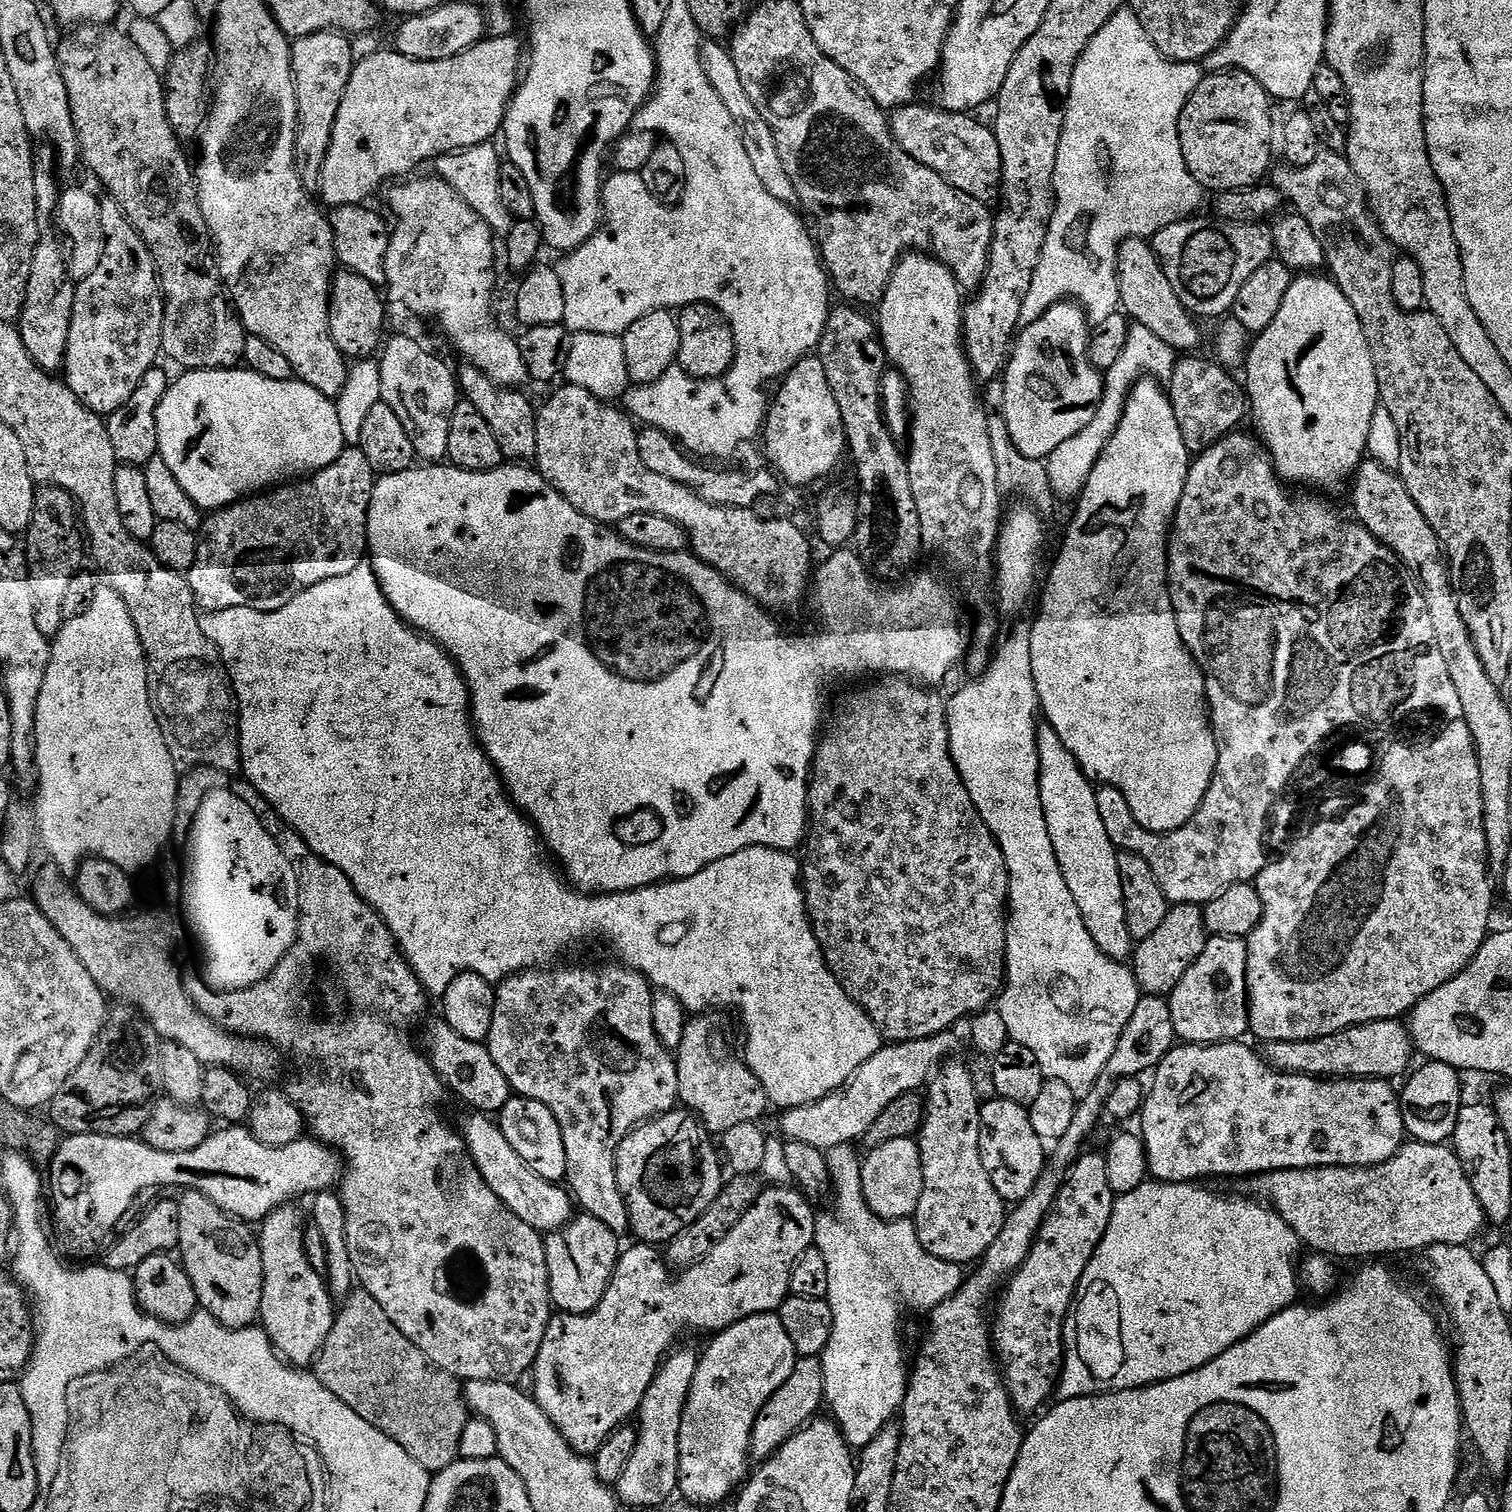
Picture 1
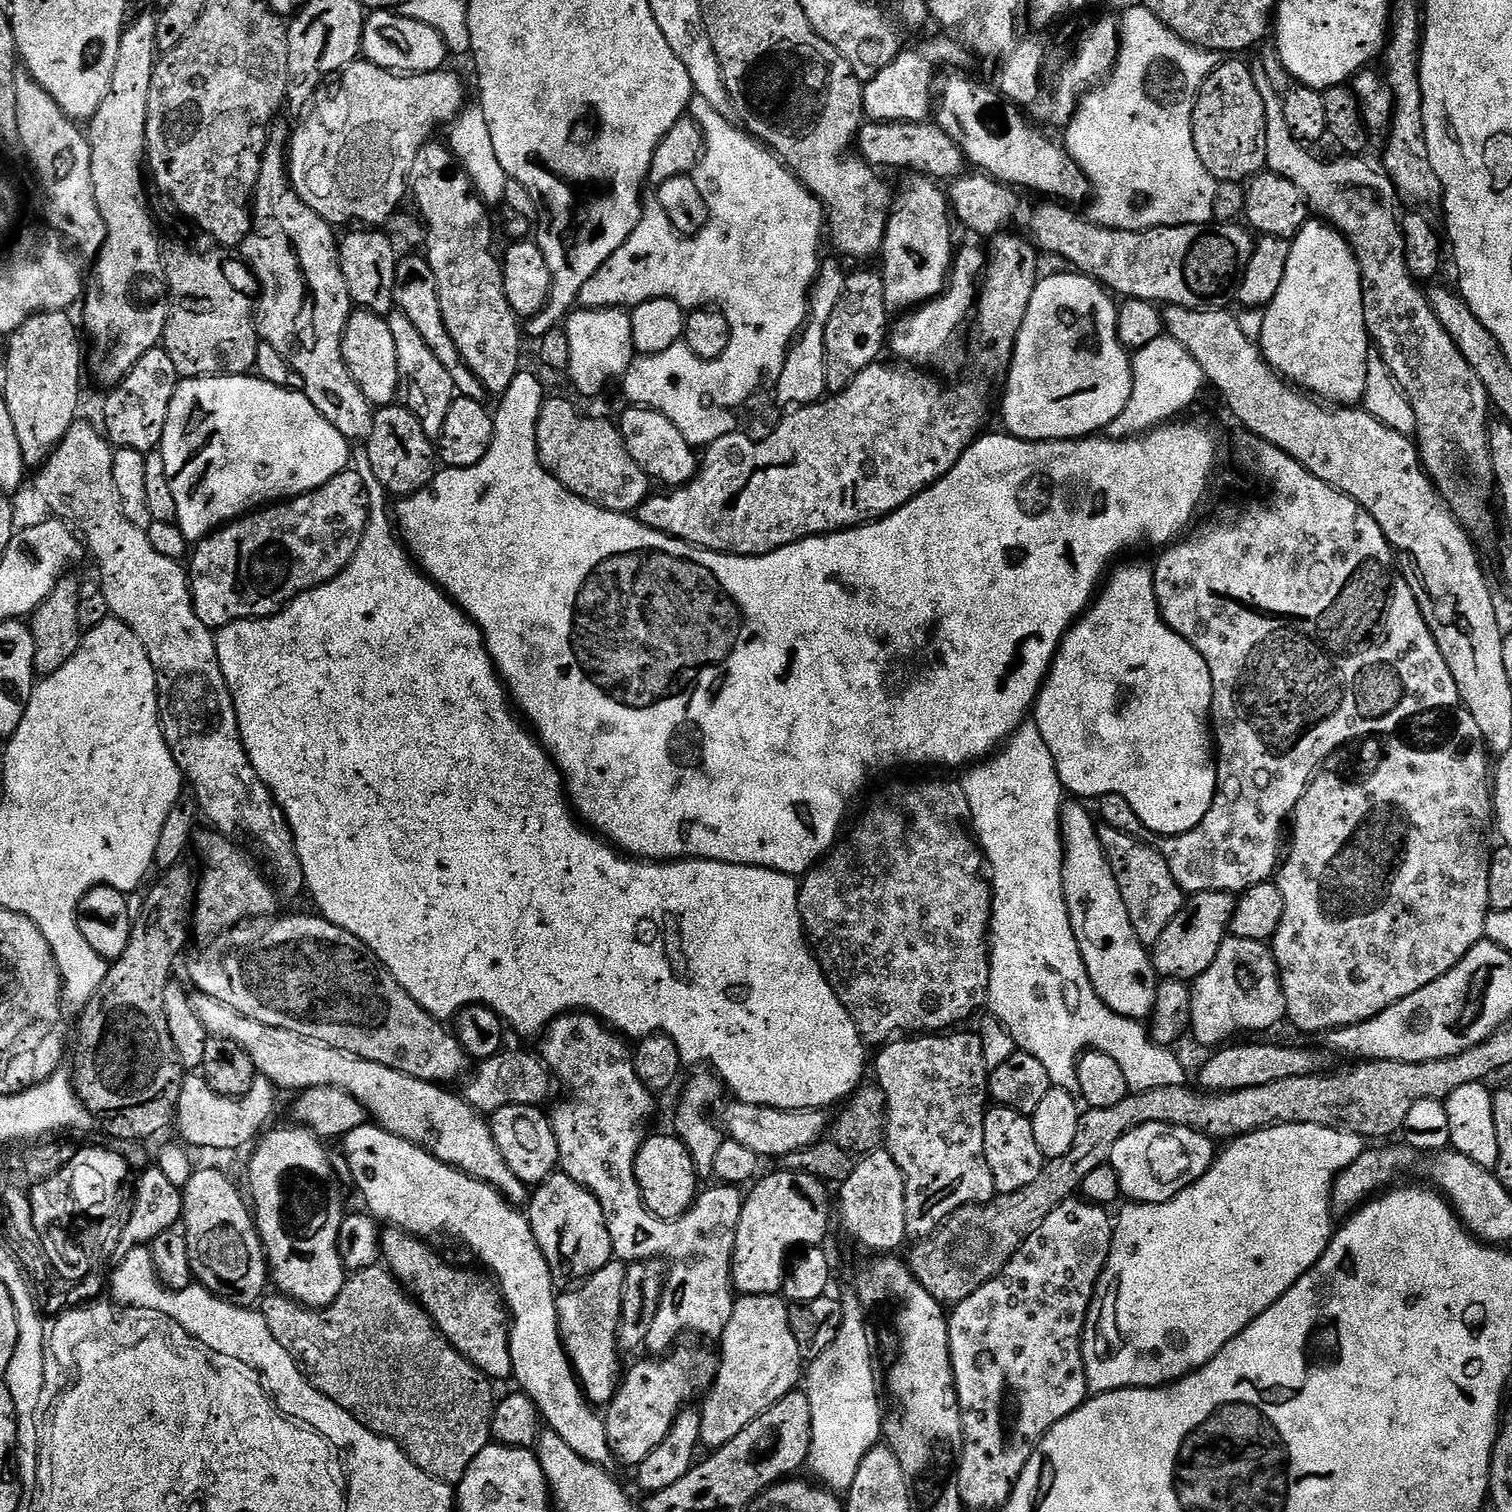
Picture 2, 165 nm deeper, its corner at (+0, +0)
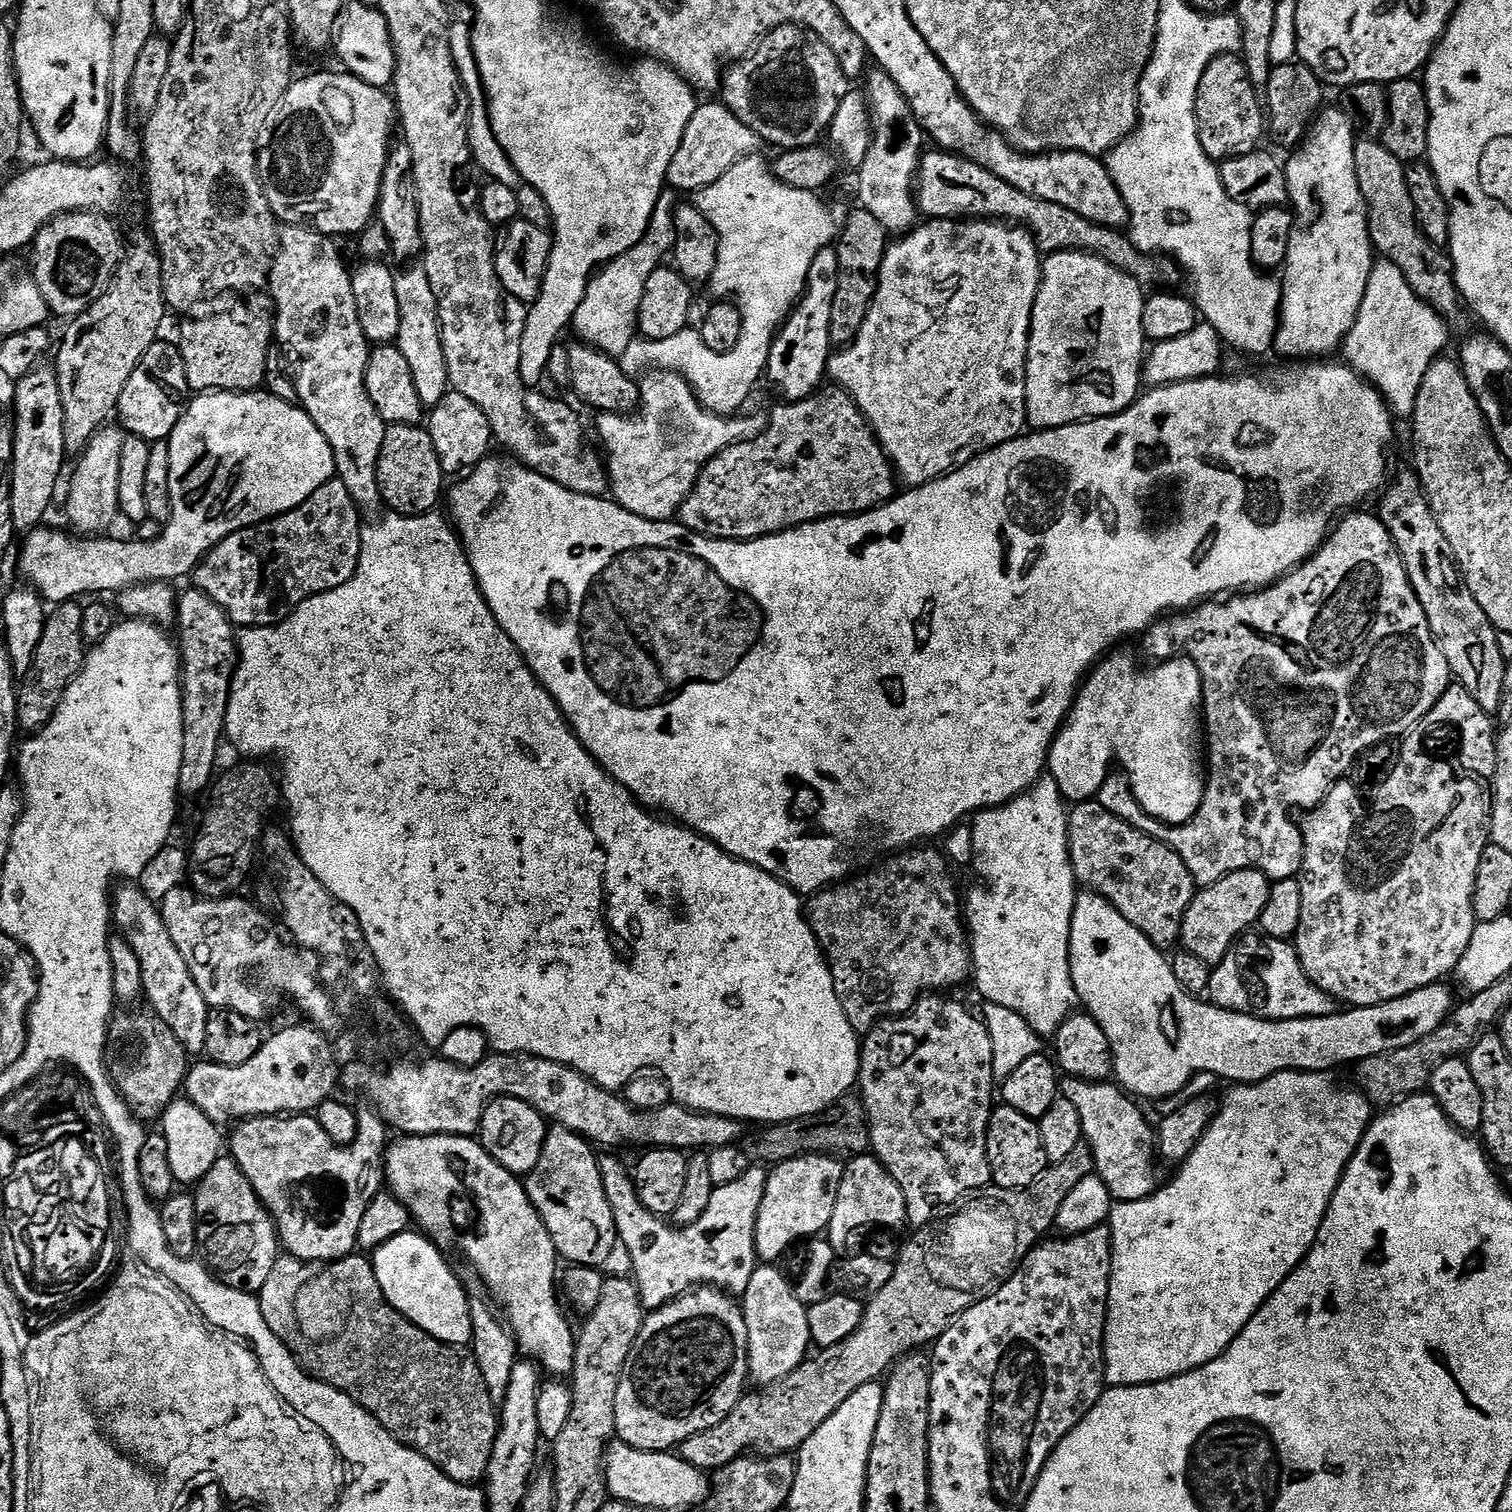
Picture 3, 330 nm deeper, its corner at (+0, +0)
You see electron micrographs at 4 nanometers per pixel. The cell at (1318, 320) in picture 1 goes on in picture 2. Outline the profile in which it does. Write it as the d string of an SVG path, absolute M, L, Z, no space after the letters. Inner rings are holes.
M1319 218L1309 219L1290 242L1290 258L1286 258L1286 274L1278 294L1263 309L1264 321L1259 338L1264 360L1285 381L1336 406L1356 406L1363 401L1368 377L1370 341L1362 306L1362 278L1352 247L1339 230Z

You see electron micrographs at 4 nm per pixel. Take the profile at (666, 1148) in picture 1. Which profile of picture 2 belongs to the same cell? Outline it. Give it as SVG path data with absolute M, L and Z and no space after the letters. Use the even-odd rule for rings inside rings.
M652 1136L640 1145L640 1153L636 1155L636 1181L648 1211L662 1220L676 1220L692 1207L698 1195L698 1177L694 1158L690 1158L690 1150L681 1142L679 1136Z

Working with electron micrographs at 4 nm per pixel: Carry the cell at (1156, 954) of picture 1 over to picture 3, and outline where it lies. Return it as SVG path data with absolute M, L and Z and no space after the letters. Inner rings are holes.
M1253 868L1232 872L1218 882L1201 887L1182 918L1179 947L1210 966L1221 964L1233 944L1251 929L1248 927L1259 925L1271 889L1268 877Z

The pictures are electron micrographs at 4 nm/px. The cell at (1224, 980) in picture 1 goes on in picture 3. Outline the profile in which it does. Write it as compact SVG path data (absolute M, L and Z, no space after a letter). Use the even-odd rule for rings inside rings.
M1245 934L1233 944L1221 964L1212 968L1212 977L1208 983L1207 995L1211 1003L1218 1008L1231 1012L1241 1012L1247 1016L1257 1016L1260 1020L1293 1020L1308 1016L1330 1016L1337 1011L1337 1001L1327 996L1302 970L1295 947L1287 940L1275 940L1260 934Z

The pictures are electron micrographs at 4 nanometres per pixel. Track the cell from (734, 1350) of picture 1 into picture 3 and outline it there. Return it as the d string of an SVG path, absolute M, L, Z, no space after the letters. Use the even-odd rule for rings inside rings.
M758 1266L742 1297L748 1335L748 1374L756 1386L777 1384L804 1363L812 1344L810 1322L805 1304L798 1302L793 1281L787 1280L776 1266Z

